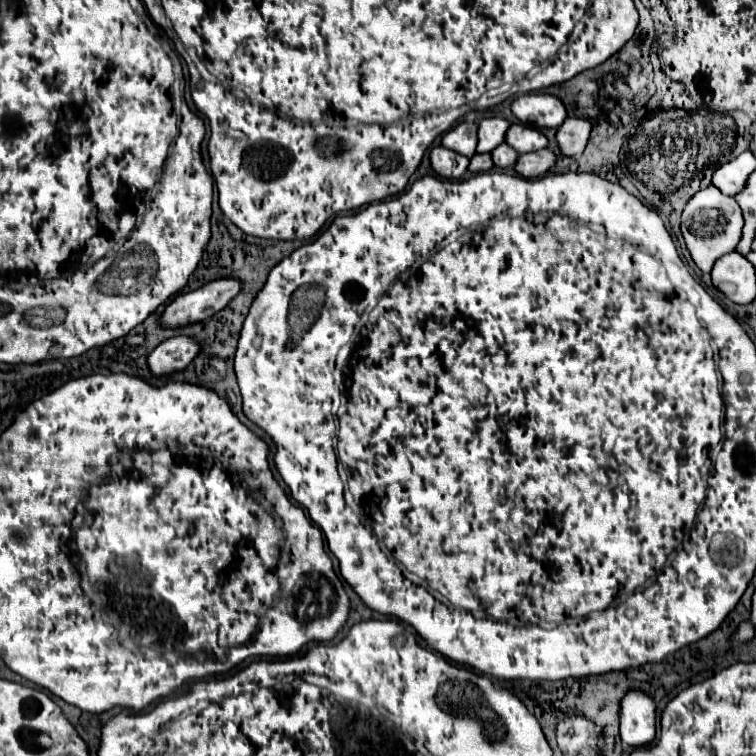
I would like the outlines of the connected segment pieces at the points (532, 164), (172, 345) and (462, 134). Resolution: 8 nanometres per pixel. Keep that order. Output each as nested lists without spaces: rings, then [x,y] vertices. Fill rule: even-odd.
[[[543,148],[537,152],[519,154],[513,168],[523,178],[537,178],[537,176],[543,176],[549,168],[553,168],[553,164],[555,164],[555,154],[547,148]]]
[[[175,336],[165,342],[161,342],[149,356],[147,366],[151,376],[163,378],[173,372],[181,372],[187,368],[187,364],[199,354],[199,342],[197,338],[189,336]]]
[[[461,122],[447,134],[443,134],[441,146],[471,158],[475,154],[475,130],[477,130],[475,122]]]

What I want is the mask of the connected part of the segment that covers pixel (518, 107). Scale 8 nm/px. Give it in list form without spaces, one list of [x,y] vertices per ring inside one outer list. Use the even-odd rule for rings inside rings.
[[[525,94],[513,100],[511,112],[519,122],[533,128],[559,128],[567,118],[565,106],[551,94]]]

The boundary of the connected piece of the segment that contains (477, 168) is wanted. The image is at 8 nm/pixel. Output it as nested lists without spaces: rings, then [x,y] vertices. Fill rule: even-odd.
[[[475,154],[471,160],[469,160],[469,166],[467,170],[477,174],[477,172],[487,172],[493,168],[493,162],[491,162],[491,156],[489,154]]]

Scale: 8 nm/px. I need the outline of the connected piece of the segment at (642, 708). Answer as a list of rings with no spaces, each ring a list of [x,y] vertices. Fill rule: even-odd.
[[[629,690],[621,702],[621,740],[629,746],[647,746],[655,738],[655,702]]]

